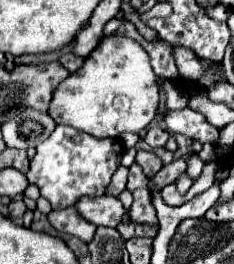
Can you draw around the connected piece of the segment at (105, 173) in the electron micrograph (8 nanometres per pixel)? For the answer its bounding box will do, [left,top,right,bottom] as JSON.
[27,125,121,211]

